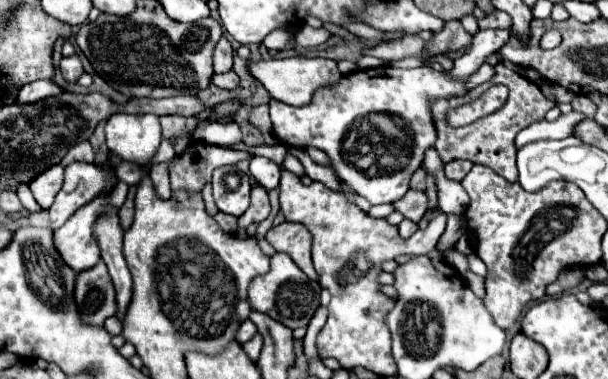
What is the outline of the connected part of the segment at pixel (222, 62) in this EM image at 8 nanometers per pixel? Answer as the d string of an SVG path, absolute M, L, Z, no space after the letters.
M222 38L214 50L214 70L216 72L230 72L232 70L232 56L234 50L226 38Z

